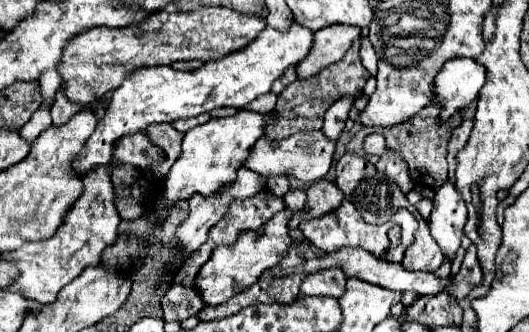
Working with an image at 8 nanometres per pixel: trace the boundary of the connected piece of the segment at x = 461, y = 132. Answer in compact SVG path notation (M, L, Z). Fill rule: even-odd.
M463 120L461 126L453 130L453 136L449 140L449 180L455 182L455 168L457 168L457 152L467 144L469 134L473 130L473 120Z

